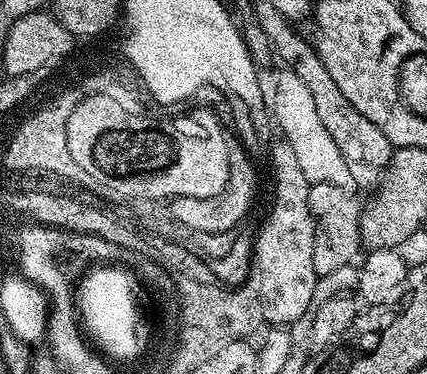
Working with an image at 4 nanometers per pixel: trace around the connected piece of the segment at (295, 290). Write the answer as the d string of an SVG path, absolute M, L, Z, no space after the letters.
M289 168L274 173L274 206L258 233L252 261L262 287L264 322L282 327L289 327L300 315L311 312L312 291L316 291L320 276L319 270L314 270L314 220L308 211L308 191L312 183L304 171Z

